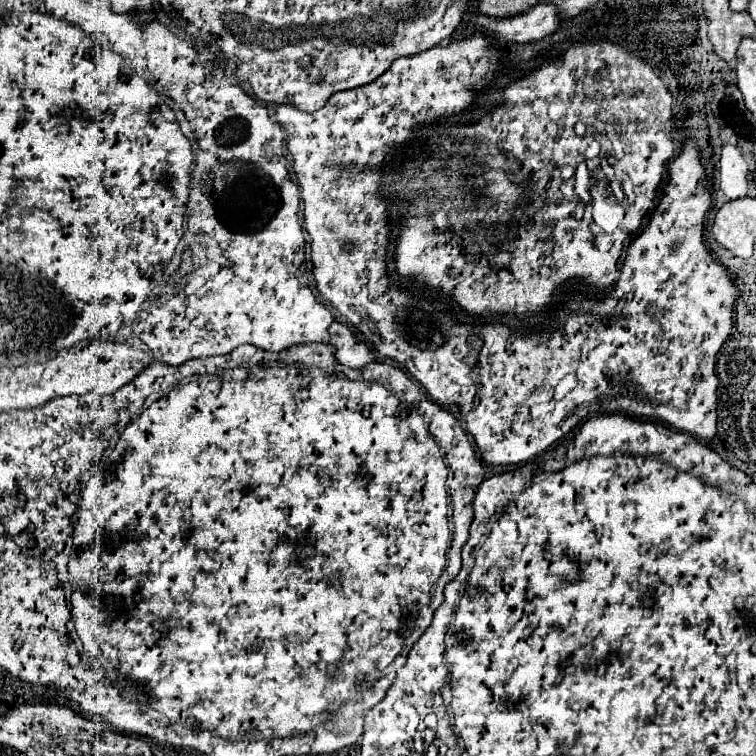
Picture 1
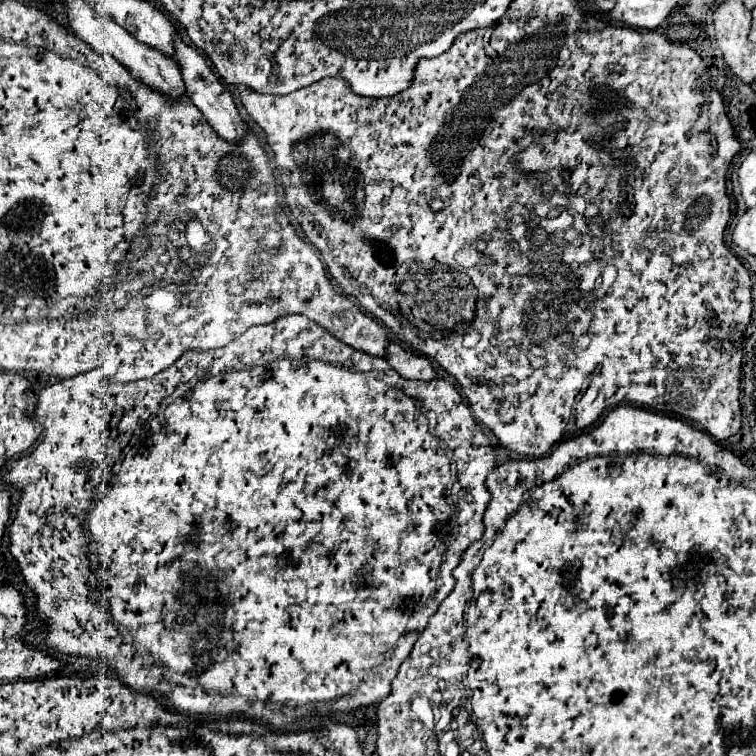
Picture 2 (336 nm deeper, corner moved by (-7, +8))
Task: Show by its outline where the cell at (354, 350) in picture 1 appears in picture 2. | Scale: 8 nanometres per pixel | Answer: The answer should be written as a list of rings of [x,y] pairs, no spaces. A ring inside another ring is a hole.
[[[390,344],[388,346],[388,358],[390,366],[404,378],[410,378],[410,380],[424,380],[424,382],[430,382],[430,380],[436,380],[438,374],[436,370],[432,368],[432,364],[424,358],[424,356],[416,356],[416,354],[410,354],[406,350],[402,350],[400,346],[396,344]]]

